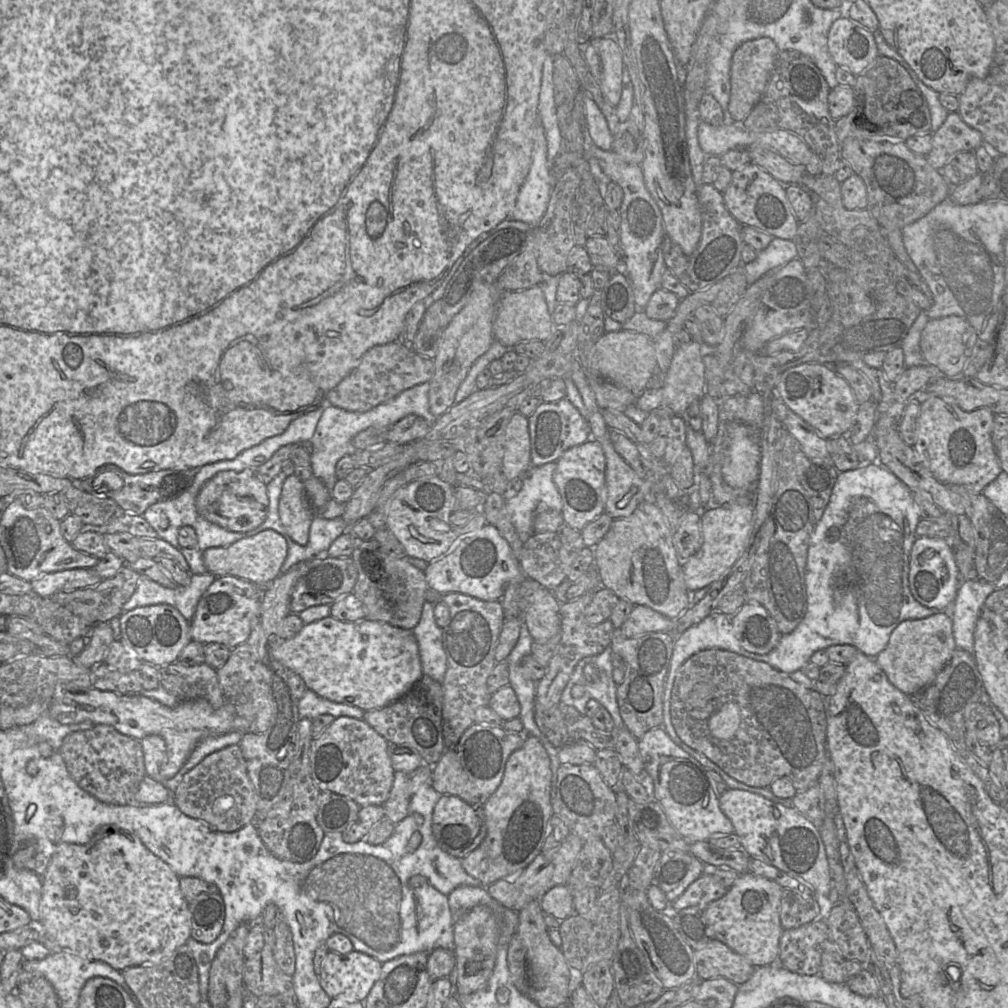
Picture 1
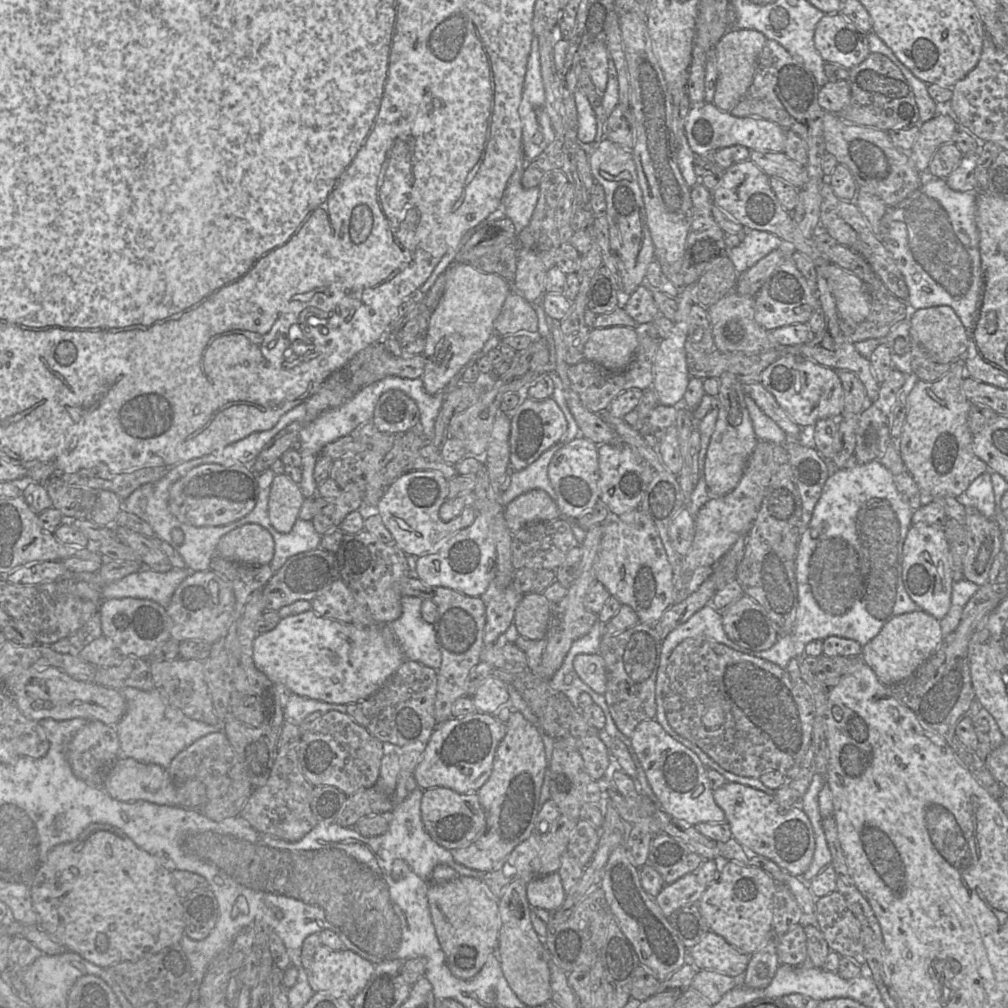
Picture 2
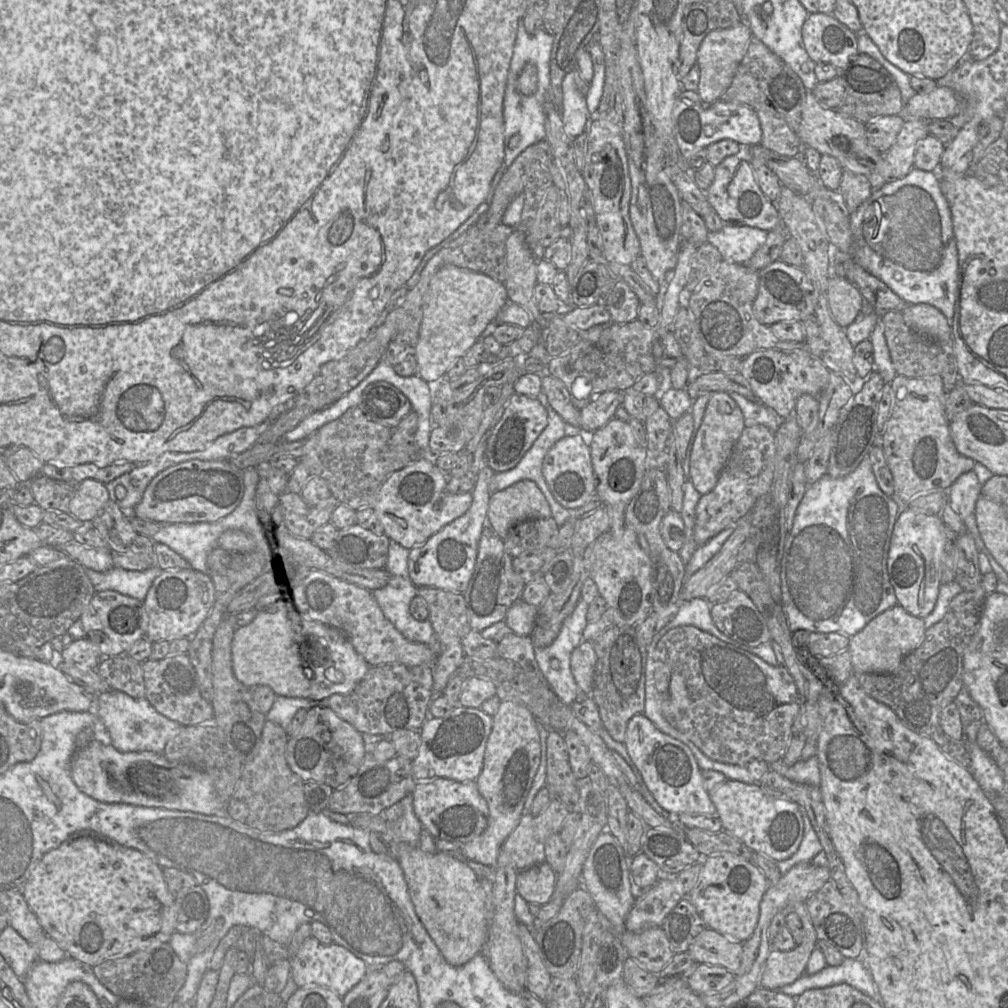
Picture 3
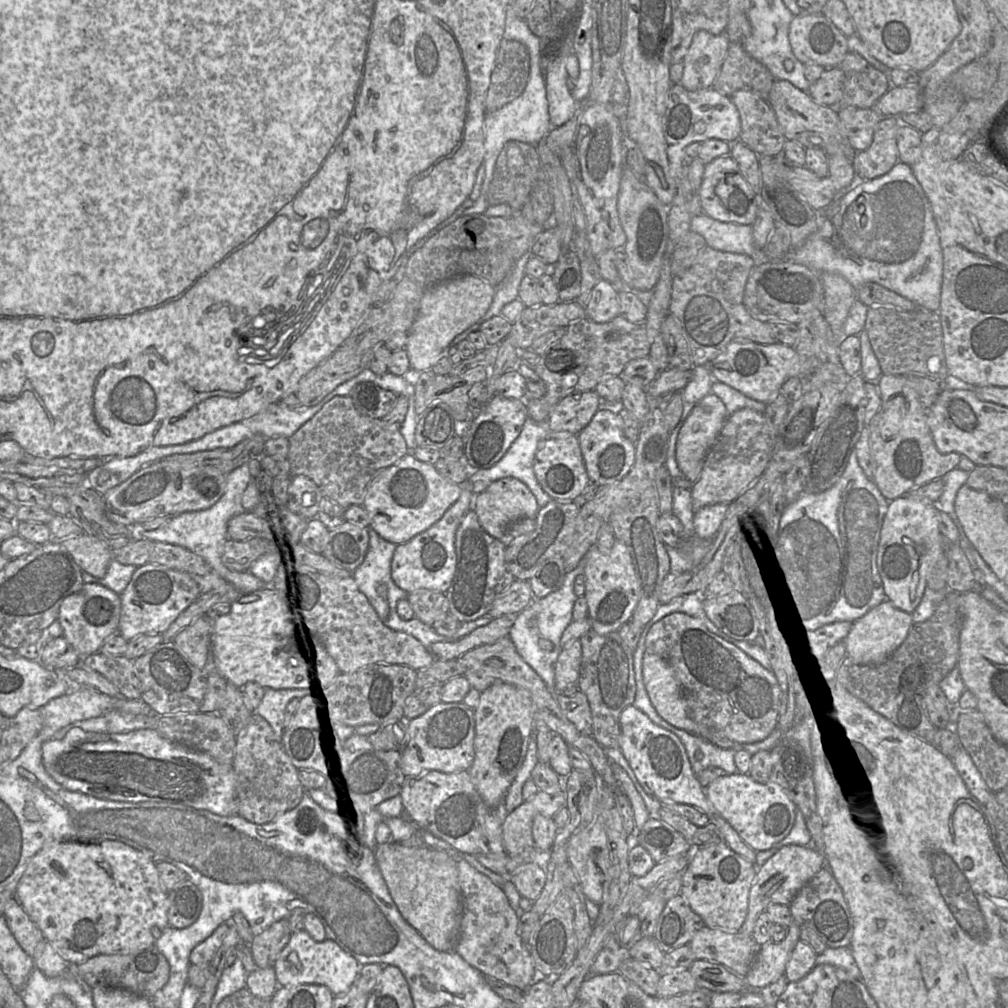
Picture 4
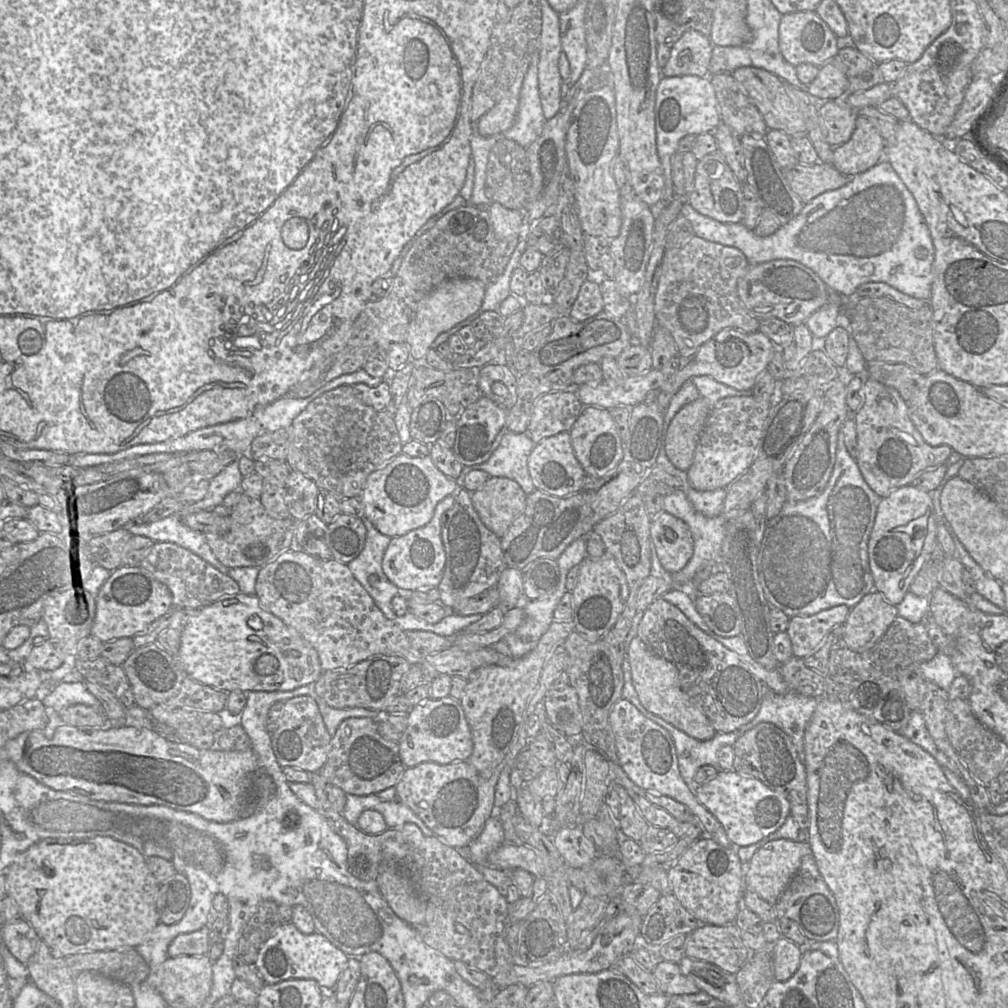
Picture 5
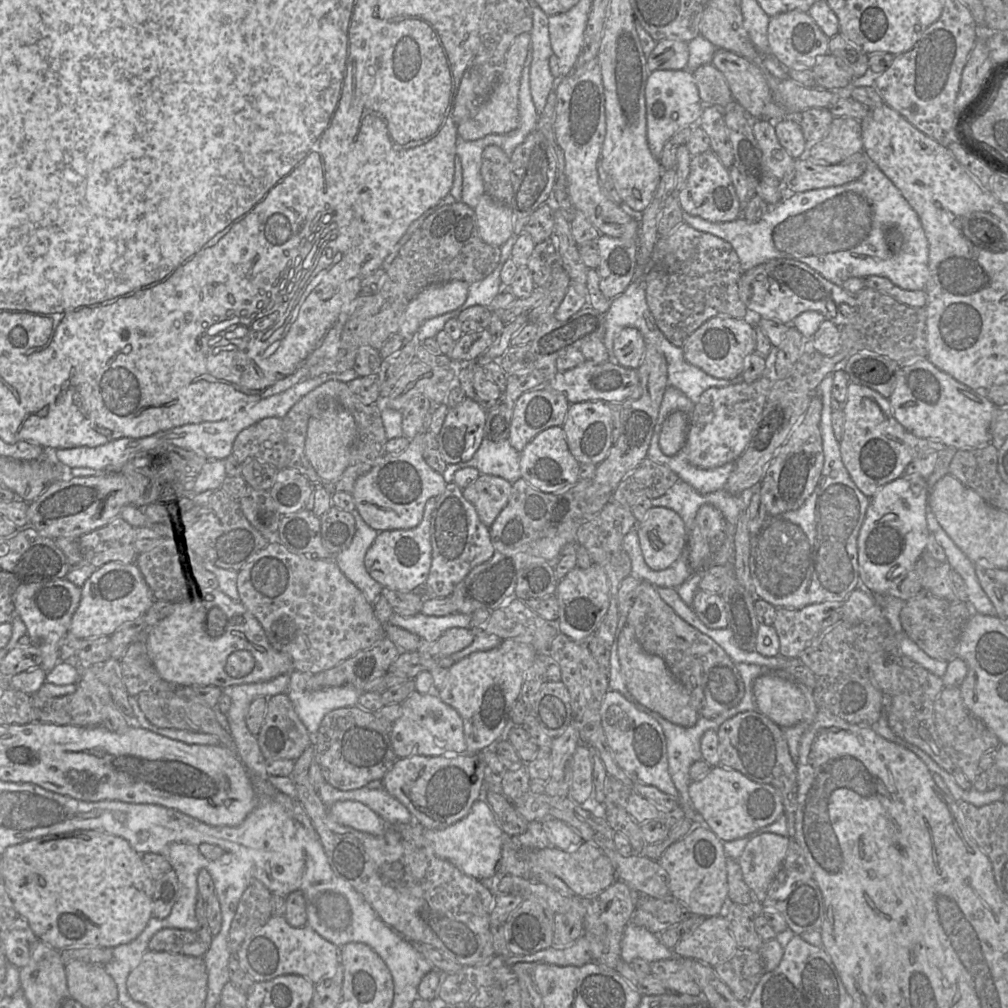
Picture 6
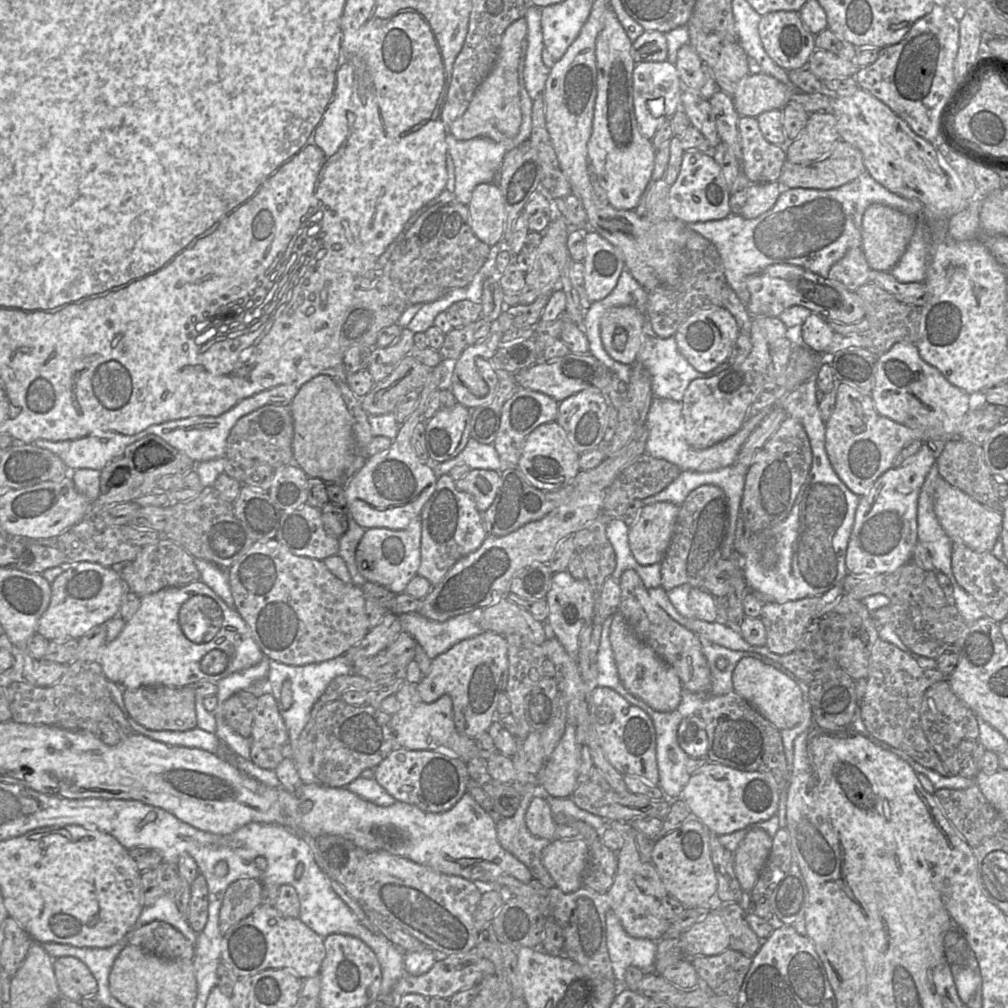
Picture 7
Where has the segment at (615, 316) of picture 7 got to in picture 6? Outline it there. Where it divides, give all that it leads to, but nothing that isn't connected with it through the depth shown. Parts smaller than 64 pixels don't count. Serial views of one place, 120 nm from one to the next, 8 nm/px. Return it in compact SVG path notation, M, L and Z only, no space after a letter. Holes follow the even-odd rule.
M626 327L615 337L613 352L620 366L637 369L644 358L646 343L636 328Z

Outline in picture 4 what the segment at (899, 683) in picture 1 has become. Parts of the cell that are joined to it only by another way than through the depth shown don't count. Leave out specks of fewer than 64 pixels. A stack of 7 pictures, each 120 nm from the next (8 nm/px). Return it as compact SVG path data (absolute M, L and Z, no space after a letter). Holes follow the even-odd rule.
M886 599L853 622L844 640L847 658L856 664L881 664L903 643L914 621L911 613L896 608Z

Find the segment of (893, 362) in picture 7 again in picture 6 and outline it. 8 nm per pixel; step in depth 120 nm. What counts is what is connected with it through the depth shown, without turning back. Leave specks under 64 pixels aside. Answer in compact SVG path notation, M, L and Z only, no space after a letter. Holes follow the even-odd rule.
M927 358L898 369L888 401L895 419L919 438L936 440L957 450L975 449L992 443L989 427L996 406L988 397L939 370Z

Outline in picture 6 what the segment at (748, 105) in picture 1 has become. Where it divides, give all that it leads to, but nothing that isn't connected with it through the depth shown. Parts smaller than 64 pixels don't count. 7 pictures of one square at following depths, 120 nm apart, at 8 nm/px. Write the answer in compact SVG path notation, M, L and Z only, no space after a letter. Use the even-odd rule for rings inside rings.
M660 40L647 56L650 72L656 70L684 70L689 60L688 42L679 40Z

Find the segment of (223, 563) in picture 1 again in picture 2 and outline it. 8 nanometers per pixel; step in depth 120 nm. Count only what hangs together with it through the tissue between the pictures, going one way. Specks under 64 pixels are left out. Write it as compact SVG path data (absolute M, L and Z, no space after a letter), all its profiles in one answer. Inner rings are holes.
M246 524L231 530L216 547L216 553L221 557L248 565L269 564L274 550L272 535L258 524Z

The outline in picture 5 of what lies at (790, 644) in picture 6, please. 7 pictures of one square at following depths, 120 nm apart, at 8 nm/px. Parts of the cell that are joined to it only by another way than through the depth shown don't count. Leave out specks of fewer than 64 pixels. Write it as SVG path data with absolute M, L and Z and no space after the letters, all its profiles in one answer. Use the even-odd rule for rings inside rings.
M838 605L811 616L789 618L786 633L793 656L803 659L813 653L833 628L845 623L849 612L848 606Z

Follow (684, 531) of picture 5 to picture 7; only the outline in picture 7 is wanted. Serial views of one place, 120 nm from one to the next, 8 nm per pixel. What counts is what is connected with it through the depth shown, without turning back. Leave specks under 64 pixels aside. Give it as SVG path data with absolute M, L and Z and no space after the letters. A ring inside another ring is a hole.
M671 502L644 505L632 525L628 540L631 552L642 565L660 564L673 537L679 506Z

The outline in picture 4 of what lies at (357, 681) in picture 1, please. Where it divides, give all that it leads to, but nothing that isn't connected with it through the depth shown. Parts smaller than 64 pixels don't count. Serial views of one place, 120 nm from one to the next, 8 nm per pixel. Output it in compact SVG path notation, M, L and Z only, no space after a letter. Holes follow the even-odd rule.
M266 588L243 595L230 604L228 613L215 619L212 623L211 647L217 673L238 689L254 683L265 690L319 691L342 673L335 655L319 635L302 621L286 615L277 598Z

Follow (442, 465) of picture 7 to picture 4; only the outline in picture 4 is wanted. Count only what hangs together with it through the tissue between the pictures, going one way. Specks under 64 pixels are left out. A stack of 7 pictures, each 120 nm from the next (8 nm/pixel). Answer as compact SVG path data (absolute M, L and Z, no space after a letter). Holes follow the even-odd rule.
M528 418L520 435L505 455L490 468L474 470L467 481L473 482L482 479L492 482L514 477L529 487L540 507L546 505L552 498L544 491L536 478L534 459L540 445L549 437L550 433L547 422L536 422Z

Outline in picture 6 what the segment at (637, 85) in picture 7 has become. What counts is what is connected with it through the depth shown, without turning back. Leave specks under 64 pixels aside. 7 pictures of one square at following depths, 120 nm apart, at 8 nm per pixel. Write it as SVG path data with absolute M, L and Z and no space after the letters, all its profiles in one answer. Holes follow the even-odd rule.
M656 70L648 77L645 88L647 140L654 157L660 159L666 142L679 130L698 124L705 104L701 101L692 72Z

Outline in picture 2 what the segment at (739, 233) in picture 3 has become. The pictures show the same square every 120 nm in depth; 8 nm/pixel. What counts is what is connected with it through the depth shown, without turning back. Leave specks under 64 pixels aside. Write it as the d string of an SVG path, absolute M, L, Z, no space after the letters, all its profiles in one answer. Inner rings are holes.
M746 230L741 237L740 244L726 253L739 276L783 244L781 239L764 231Z

